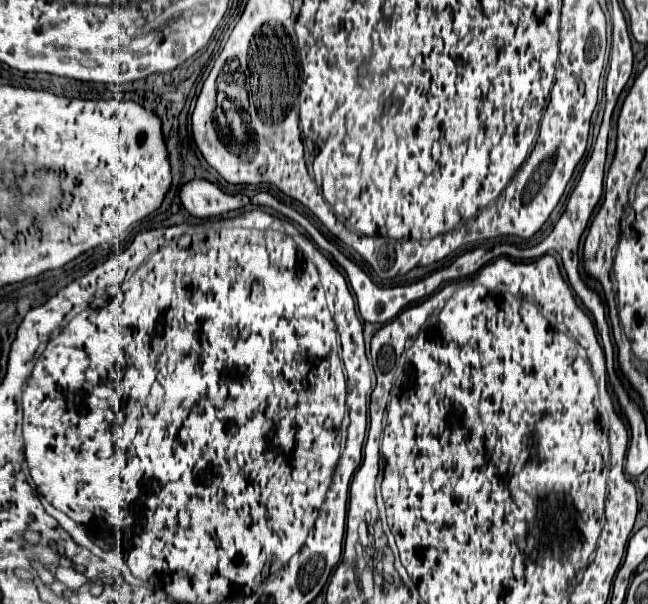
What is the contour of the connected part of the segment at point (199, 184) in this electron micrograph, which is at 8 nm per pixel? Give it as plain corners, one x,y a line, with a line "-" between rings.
192,179
180,187
180,201
194,217
216,217
248,205
246,195
229,195
206,180

